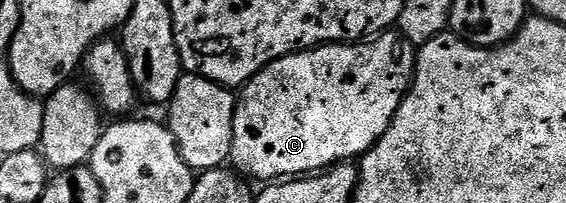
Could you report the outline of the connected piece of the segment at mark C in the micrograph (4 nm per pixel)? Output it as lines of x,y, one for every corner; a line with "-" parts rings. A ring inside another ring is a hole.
387,30
366,42
321,44
266,64
238,93
230,163
236,164
234,167
252,181
279,182
284,178
318,174
332,164
366,156
385,130
389,130
411,87
416,55
416,45
410,44
398,31

